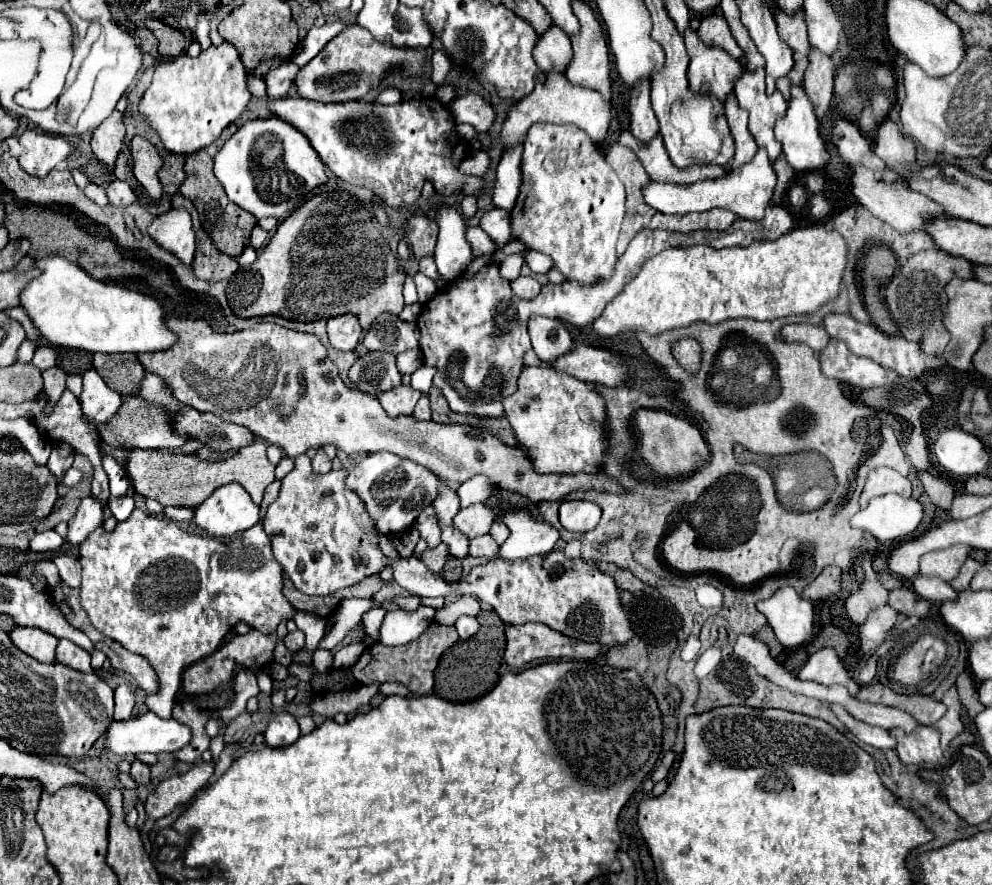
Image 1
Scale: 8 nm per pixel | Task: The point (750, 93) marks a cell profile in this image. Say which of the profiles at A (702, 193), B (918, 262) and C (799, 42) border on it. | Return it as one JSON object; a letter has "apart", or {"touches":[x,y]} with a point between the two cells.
{"A":{"touches":[767,154]},"B":"apart","C":{"touches":[782,95]}}

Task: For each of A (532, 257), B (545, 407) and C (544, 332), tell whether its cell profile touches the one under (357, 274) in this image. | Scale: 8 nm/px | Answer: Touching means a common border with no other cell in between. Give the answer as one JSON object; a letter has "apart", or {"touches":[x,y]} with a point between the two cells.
{"A":"apart","B":"apart","C":"apart"}

